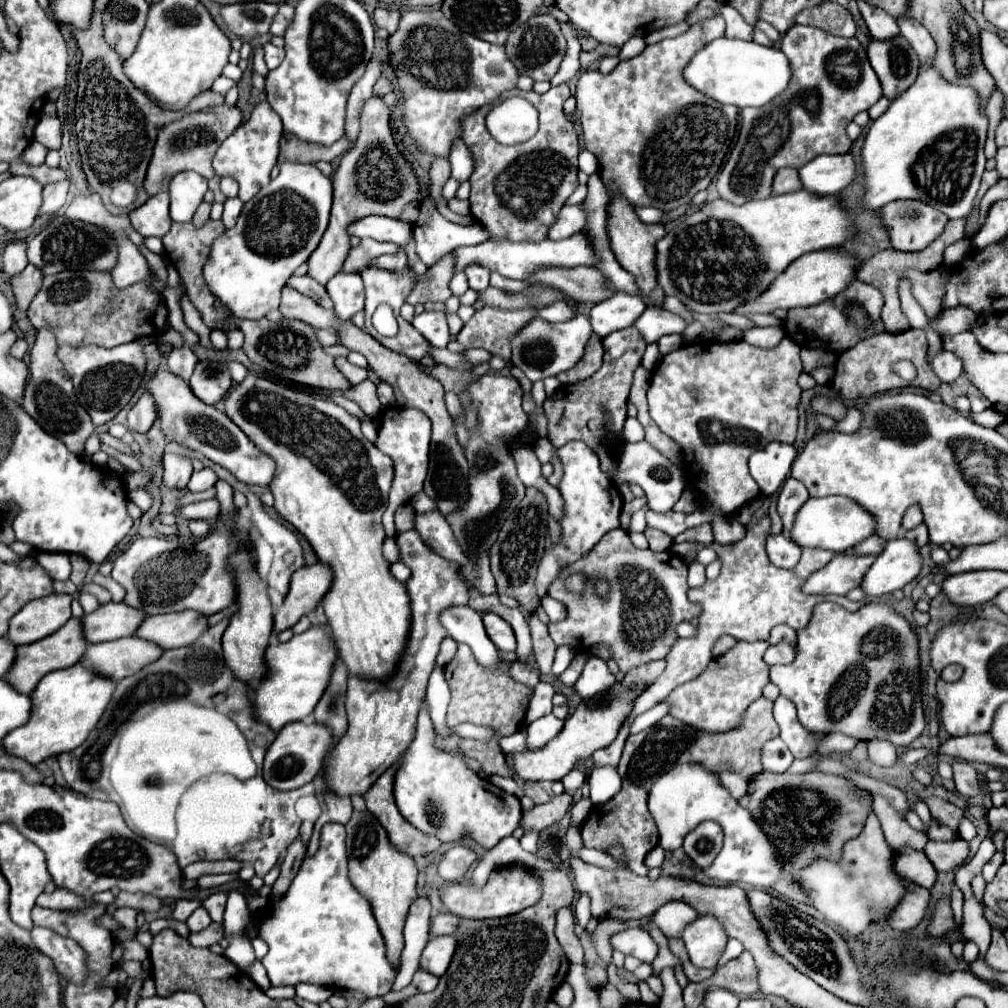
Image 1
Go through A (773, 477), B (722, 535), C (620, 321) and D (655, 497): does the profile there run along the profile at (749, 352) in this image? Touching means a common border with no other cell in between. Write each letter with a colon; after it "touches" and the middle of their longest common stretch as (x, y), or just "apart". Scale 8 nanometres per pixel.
A: touches (754, 452)
B: touches (720, 515)
C: apart
D: touches (684, 475)

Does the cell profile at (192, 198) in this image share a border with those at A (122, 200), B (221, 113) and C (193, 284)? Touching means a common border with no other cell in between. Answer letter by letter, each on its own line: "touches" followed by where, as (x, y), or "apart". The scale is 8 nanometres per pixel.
A: apart
B: touches (187, 170)
C: touches (181, 222)

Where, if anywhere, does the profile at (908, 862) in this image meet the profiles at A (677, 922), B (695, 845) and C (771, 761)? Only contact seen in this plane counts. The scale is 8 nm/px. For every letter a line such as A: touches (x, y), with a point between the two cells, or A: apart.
A: apart
B: apart
C: apart

